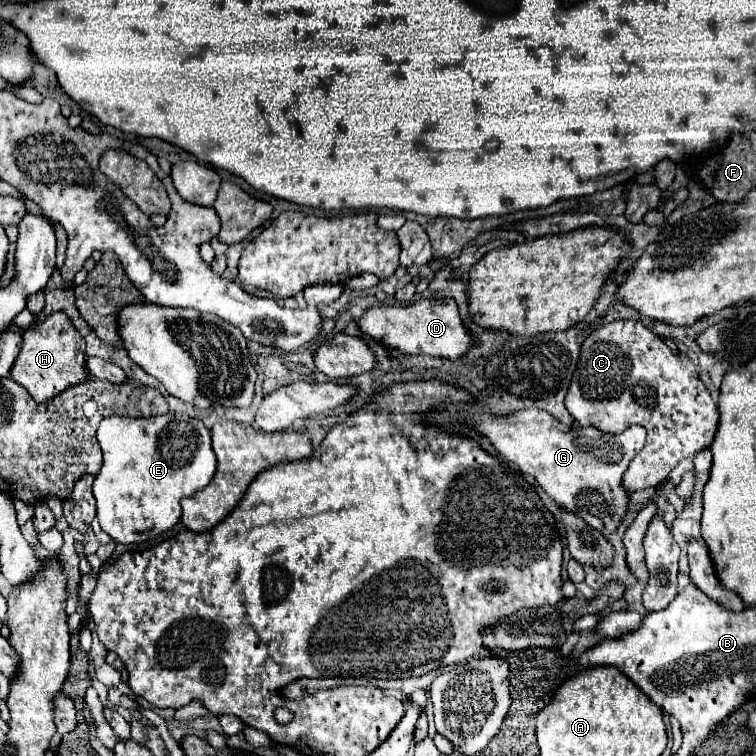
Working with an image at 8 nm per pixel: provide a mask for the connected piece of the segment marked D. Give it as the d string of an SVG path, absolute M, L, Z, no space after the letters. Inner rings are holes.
M451 297L421 299L409 307L389 307L389 305L371 307L359 319L359 329L361 333L365 335L369 333L369 337L405 355L433 355L445 359L457 359L475 345L475 335L463 325L457 303Z

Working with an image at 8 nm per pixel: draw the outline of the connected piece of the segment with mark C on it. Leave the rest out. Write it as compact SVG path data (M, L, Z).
M613 321L585 339L565 407L581 427L595 427L609 435L623 433L633 423L647 429L643 451L623 475L627 495L657 487L681 459L707 449L719 419L709 389L699 381L693 363L675 355L641 321Z

